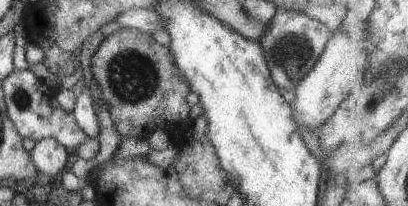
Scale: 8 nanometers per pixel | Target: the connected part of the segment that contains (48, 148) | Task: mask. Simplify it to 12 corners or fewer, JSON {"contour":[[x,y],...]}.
{"contour":[[45,137],[30,151],[31,166],[48,180],[63,170],[67,152]]}

